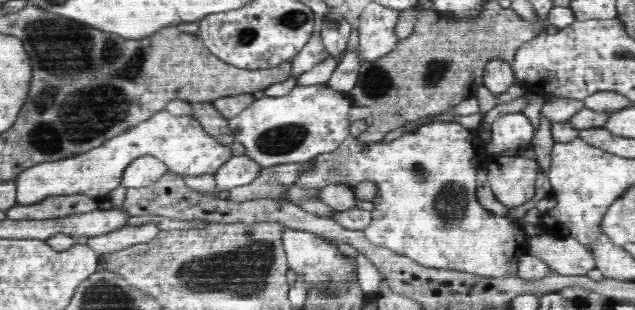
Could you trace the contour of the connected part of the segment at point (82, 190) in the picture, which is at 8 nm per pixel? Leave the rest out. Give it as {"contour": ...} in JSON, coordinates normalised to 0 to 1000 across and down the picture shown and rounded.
{"contour":[[[255,348],[228,394],[206,410],[145,484],[93,519],[65,523],[36,548],[25,574],[27,661],[50,661],[82,632],[135,626],[157,645],[187,606],[192,561],[208,516],[227,500],[244,503],[268,552],[288,568],[339,565],[364,503],[365,484],[354,461],[331,439],[304,374],[269,368]]]}

